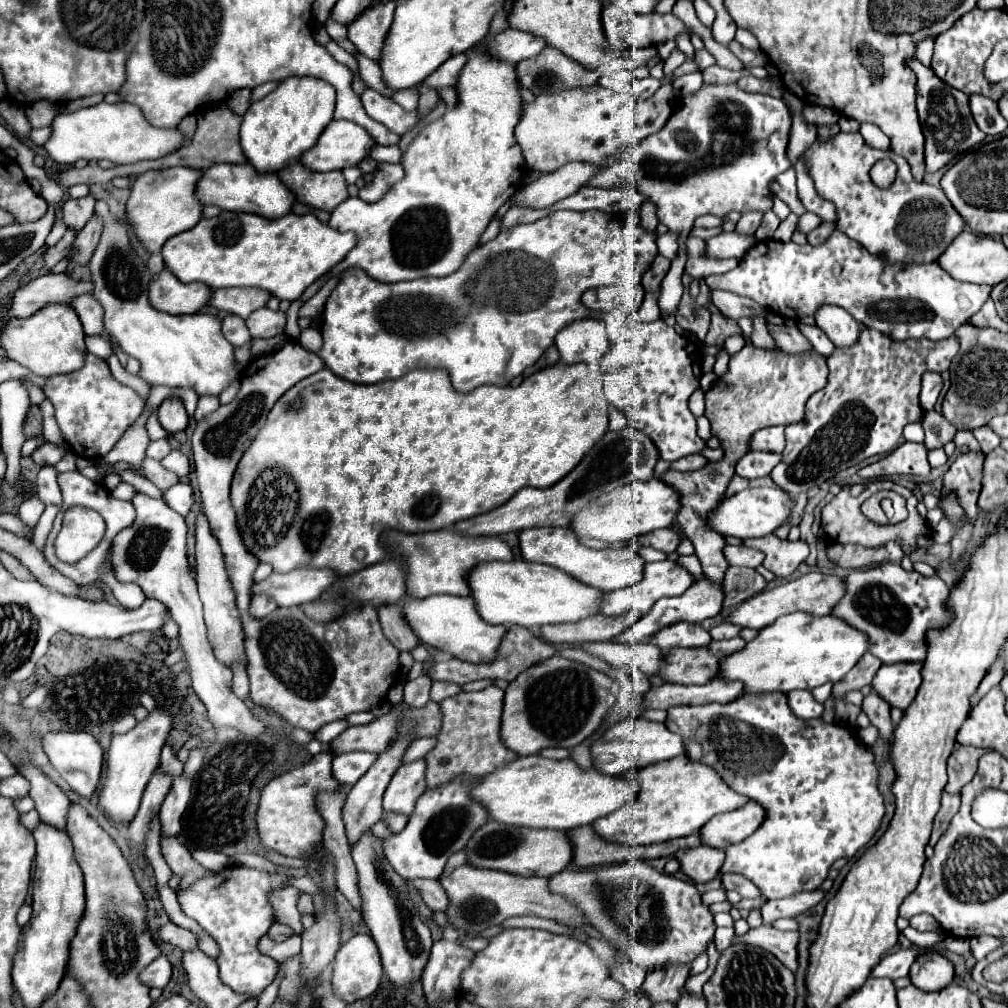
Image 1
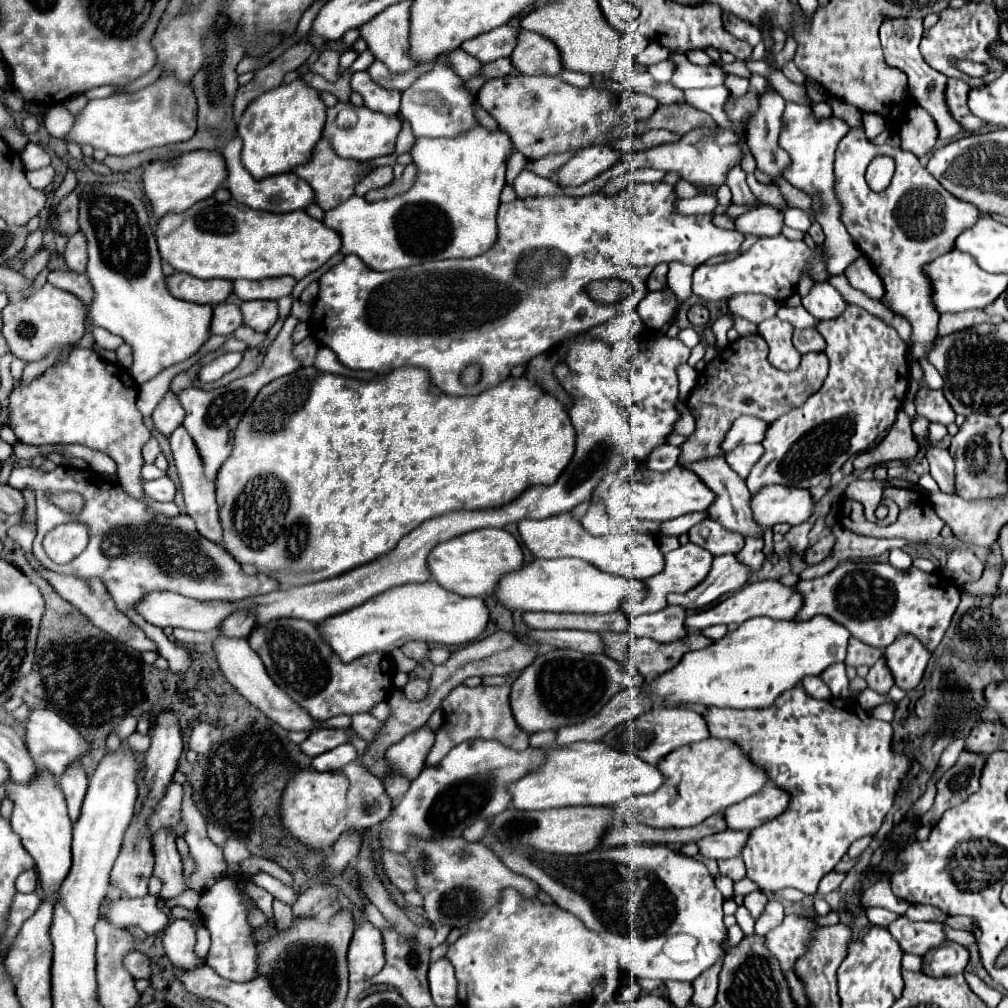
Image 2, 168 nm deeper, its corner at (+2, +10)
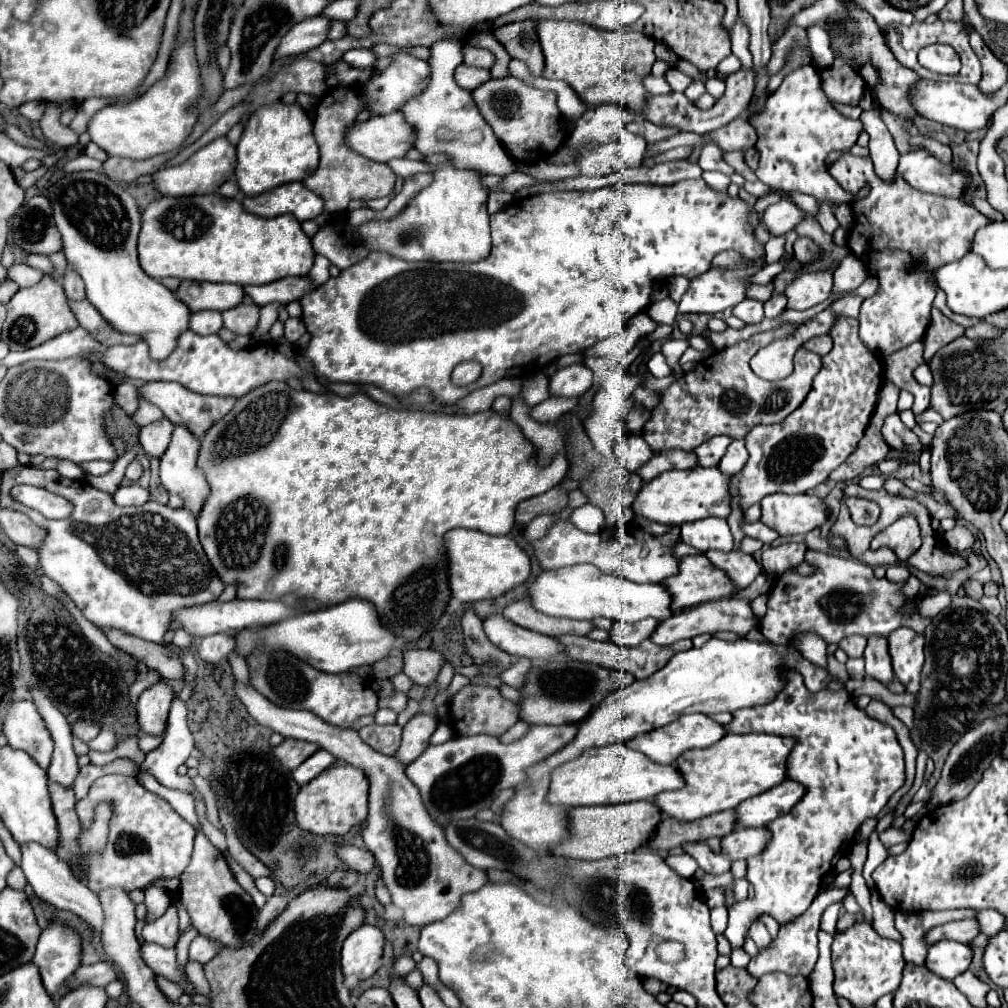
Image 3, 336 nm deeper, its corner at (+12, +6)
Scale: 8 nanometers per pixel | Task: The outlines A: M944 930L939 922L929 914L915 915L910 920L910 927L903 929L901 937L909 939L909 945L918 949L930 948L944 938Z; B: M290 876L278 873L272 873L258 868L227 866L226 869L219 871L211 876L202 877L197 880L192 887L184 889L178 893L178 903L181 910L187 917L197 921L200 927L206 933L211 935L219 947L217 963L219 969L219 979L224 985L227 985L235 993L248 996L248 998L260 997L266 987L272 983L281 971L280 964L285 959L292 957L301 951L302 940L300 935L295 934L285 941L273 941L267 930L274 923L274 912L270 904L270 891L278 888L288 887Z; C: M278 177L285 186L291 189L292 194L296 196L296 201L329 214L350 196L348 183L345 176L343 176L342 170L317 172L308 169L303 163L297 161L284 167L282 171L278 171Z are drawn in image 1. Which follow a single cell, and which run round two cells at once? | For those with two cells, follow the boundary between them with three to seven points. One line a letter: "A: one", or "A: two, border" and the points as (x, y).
A: two, border (910, 927), (912, 926), (921, 931), (939, 929)
B: two, border (266, 934), (256, 942), (256, 948), (279, 964)
C: one

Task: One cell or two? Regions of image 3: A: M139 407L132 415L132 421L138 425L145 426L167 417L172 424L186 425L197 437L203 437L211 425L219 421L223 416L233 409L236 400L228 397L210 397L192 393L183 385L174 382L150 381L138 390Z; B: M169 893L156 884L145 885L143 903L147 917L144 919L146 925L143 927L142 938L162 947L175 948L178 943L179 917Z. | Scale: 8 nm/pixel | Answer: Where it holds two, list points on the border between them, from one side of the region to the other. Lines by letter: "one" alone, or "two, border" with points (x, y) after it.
A: two, border (139, 395), (154, 404), (165, 416)
B: two, border (171, 904), (154, 921), (146, 924)

